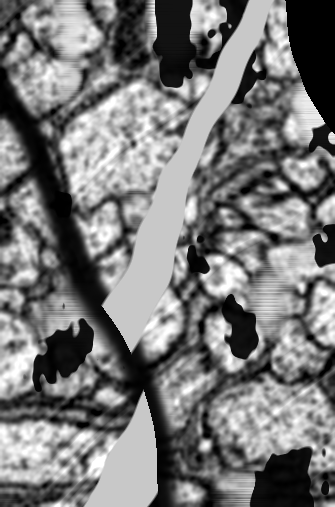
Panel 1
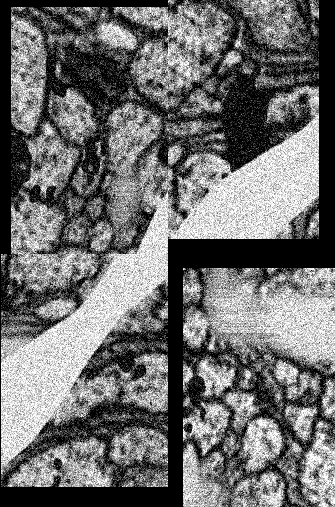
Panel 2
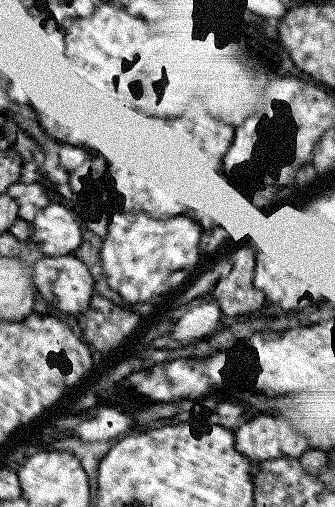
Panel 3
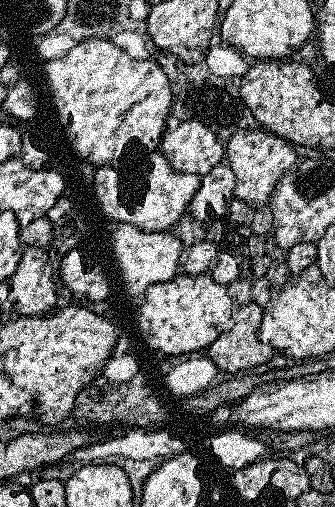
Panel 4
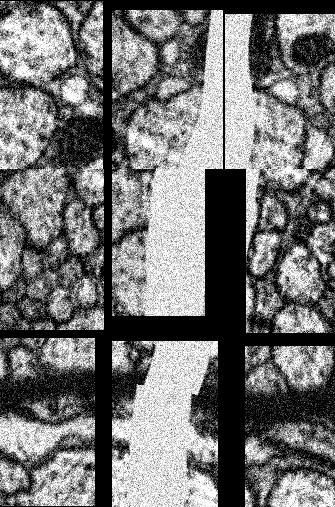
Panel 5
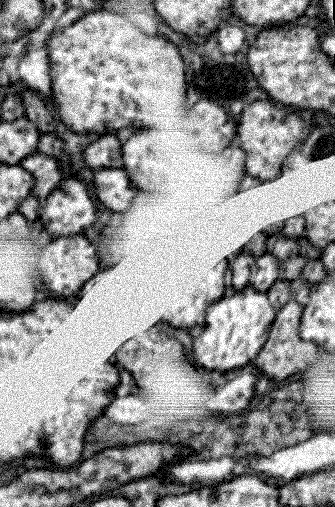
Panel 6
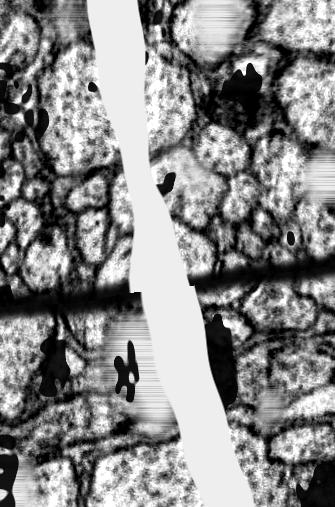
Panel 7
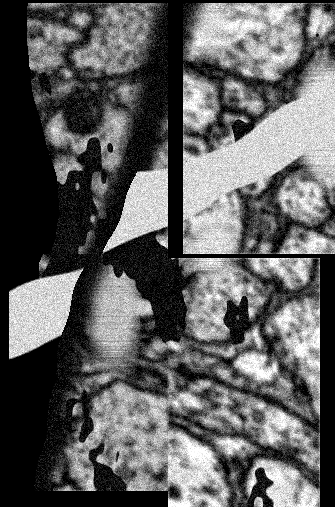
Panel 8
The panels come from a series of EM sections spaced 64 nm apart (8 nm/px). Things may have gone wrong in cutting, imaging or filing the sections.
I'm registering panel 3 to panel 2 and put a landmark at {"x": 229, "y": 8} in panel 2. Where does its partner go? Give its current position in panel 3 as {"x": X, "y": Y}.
{"x": 83, "y": 336}

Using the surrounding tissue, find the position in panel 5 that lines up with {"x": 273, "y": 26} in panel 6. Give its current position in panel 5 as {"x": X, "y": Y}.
{"x": 35, "y": 84}

